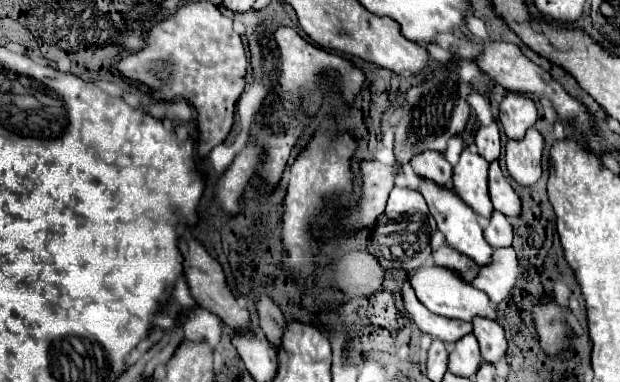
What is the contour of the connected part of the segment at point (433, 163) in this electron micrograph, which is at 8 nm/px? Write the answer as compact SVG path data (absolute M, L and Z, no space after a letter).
M424 152L410 166L412 166L412 170L418 178L424 178L424 180L430 180L438 186L454 190L454 186L452 186L452 166L444 160L444 154Z

